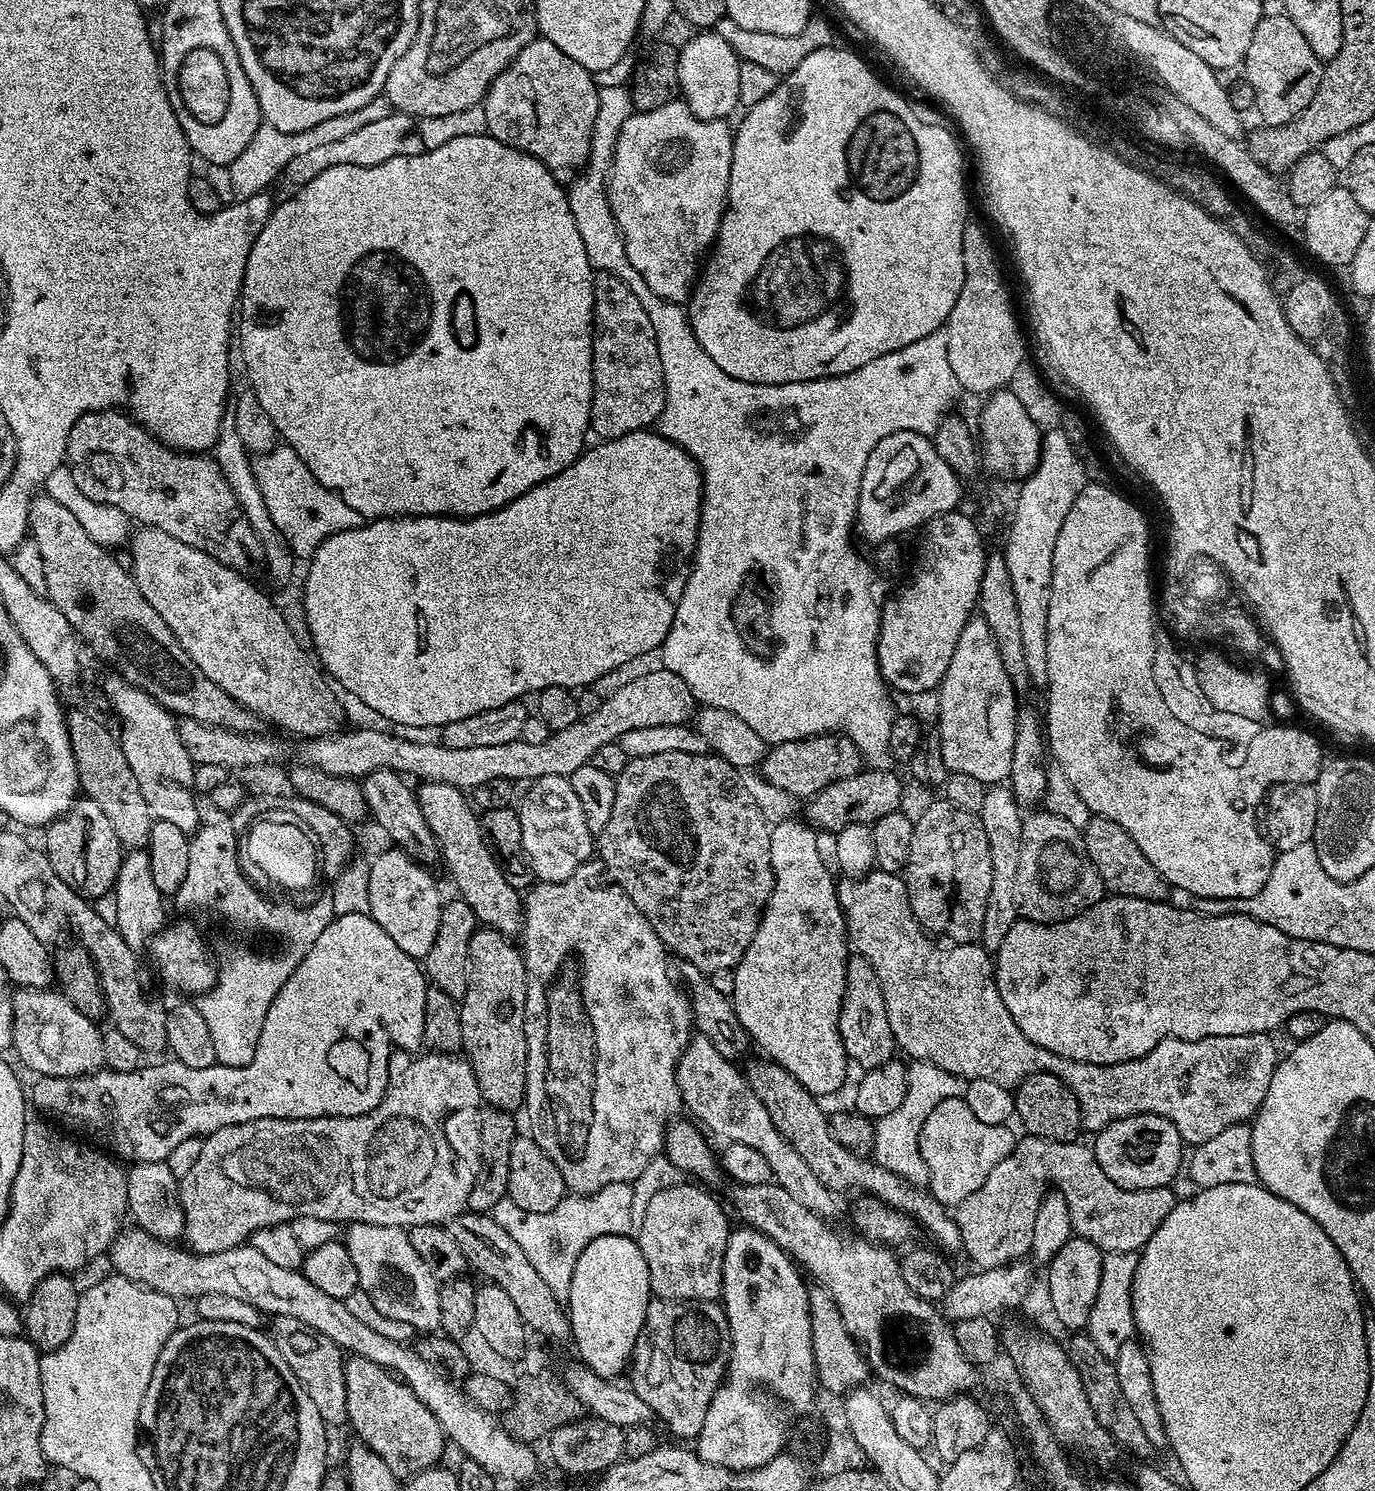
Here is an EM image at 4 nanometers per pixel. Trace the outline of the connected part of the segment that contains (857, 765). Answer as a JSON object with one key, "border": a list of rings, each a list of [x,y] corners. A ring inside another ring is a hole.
{"border":[[[839,734],[807,736],[801,740],[773,744],[767,749],[762,763],[764,780],[770,787],[777,788],[788,796],[804,796],[803,798],[814,797],[826,786],[842,778],[855,776],[861,768],[862,757],[854,742],[850,742],[848,736]]]}

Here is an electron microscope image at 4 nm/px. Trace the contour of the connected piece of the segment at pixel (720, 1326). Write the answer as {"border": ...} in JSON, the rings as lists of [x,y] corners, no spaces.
{"border":[[[659,1298],[649,1299],[648,1309],[646,1310],[646,1318],[642,1330],[636,1339],[636,1345],[632,1351],[632,1359],[630,1361],[630,1373],[632,1372],[632,1380],[630,1379],[630,1387],[638,1394],[638,1398],[642,1398],[642,1402],[646,1402],[650,1406],[653,1417],[661,1418],[673,1432],[676,1437],[684,1442],[695,1441],[702,1430],[702,1422],[706,1422],[706,1410],[710,1410],[710,1402],[714,1398],[714,1394],[724,1382],[726,1369],[728,1366],[728,1357],[732,1355],[732,1338],[728,1323],[726,1322],[726,1314],[723,1307],[716,1300],[662,1300]]]}

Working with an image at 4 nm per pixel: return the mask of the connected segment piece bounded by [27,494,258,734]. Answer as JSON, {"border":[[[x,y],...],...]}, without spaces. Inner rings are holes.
{"border":[[[37,494],[32,497],[27,509],[30,536],[38,542],[42,552],[46,596],[66,616],[85,645],[88,643],[106,663],[113,664],[116,667],[113,669],[124,681],[150,694],[150,698],[154,698],[177,717],[197,720],[209,724],[211,728],[225,728],[231,732],[252,734],[257,731],[258,717],[249,708],[243,708],[237,700],[230,698],[226,690],[222,690],[198,668],[194,658],[190,658],[178,638],[170,634],[170,626],[162,622],[158,610],[154,610],[154,606],[150,606],[150,602],[142,598],[142,590],[138,590],[138,582],[132,577],[131,571],[125,565],[123,568],[112,557],[115,555],[109,549],[94,542],[94,538],[90,538],[86,530],[82,530],[82,522],[78,522],[78,518],[74,518],[74,514],[70,514],[70,510],[62,506],[62,502],[56,502],[47,494]]]}

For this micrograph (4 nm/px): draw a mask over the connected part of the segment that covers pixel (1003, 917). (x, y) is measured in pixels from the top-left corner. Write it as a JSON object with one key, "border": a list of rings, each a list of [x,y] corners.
{"border":[[[992,786],[987,789],[978,813],[982,826],[986,830],[986,842],[990,842],[990,898],[986,898],[986,918],[982,922],[982,934],[979,943],[995,954],[1002,946],[1002,938],[1010,931],[1010,926],[1018,919],[1014,881],[1018,879],[1018,854],[1022,846],[1022,826],[1024,816],[1020,803],[1014,798],[1011,787]]]}

